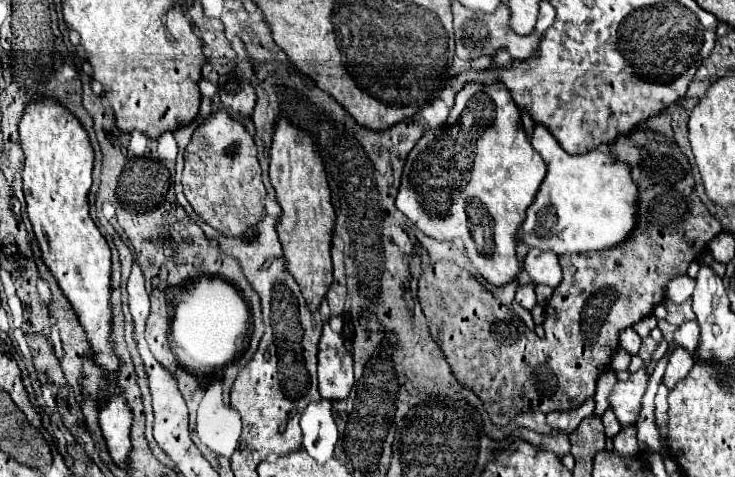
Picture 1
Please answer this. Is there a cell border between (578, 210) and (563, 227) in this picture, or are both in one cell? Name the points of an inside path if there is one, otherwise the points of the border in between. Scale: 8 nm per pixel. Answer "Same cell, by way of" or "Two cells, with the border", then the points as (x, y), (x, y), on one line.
Same cell, by way of (562, 225)

